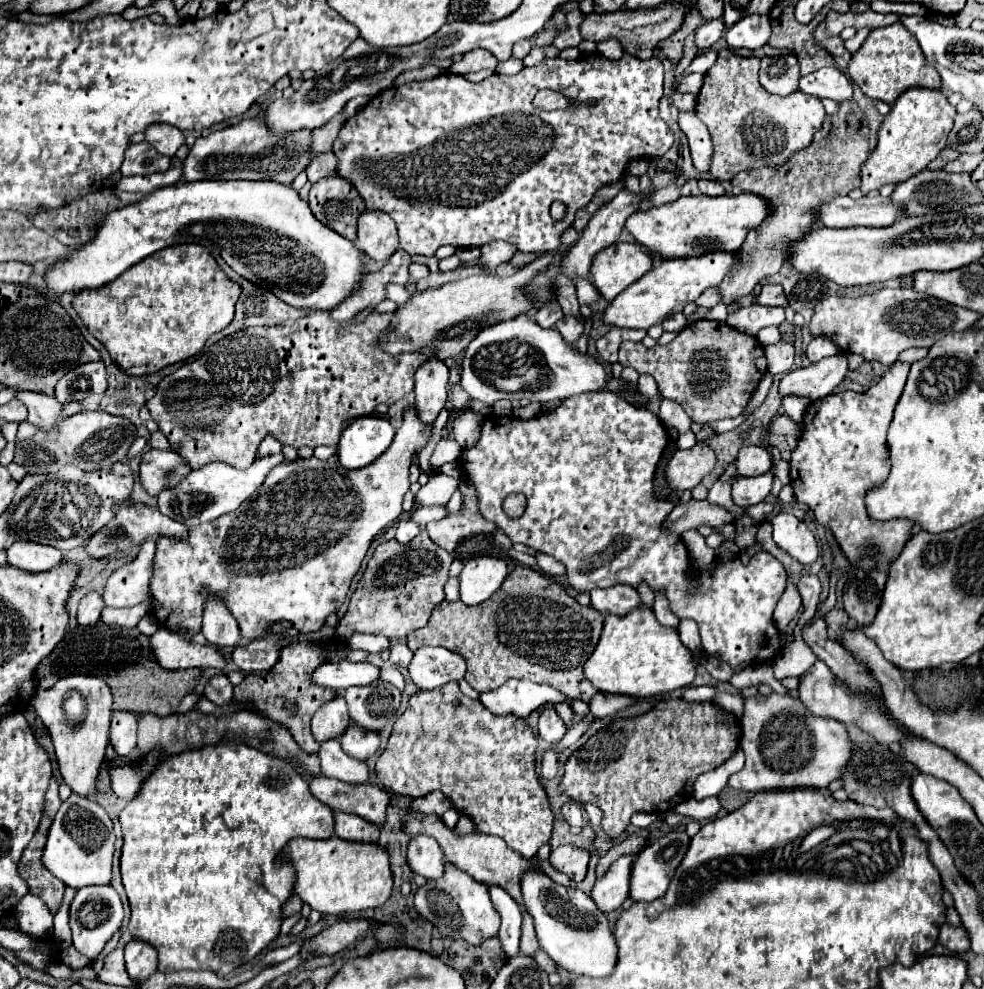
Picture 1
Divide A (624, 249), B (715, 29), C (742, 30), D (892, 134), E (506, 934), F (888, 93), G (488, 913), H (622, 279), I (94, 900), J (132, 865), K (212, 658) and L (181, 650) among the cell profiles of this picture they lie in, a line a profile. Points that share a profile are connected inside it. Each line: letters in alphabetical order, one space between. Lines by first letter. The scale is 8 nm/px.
A H
B
C
D
E
F
G
I
J
K L

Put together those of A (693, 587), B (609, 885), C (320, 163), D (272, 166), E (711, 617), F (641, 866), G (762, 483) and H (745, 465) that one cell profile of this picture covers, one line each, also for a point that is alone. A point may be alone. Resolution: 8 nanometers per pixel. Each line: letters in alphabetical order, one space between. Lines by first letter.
A E
B
C
D
F
G
H

